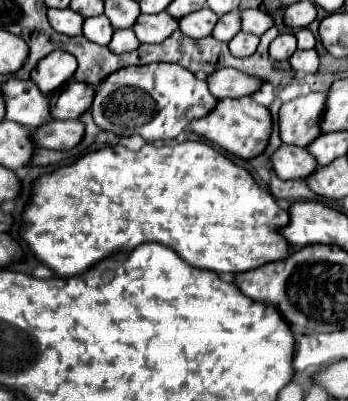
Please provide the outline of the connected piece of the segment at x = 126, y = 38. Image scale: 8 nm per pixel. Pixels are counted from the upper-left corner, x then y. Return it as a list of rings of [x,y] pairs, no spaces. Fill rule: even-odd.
[[[116,30],[112,36],[112,42],[108,44],[108,48],[114,54],[124,54],[124,52],[132,52],[140,46],[140,40],[136,38],[136,34],[132,30]]]

